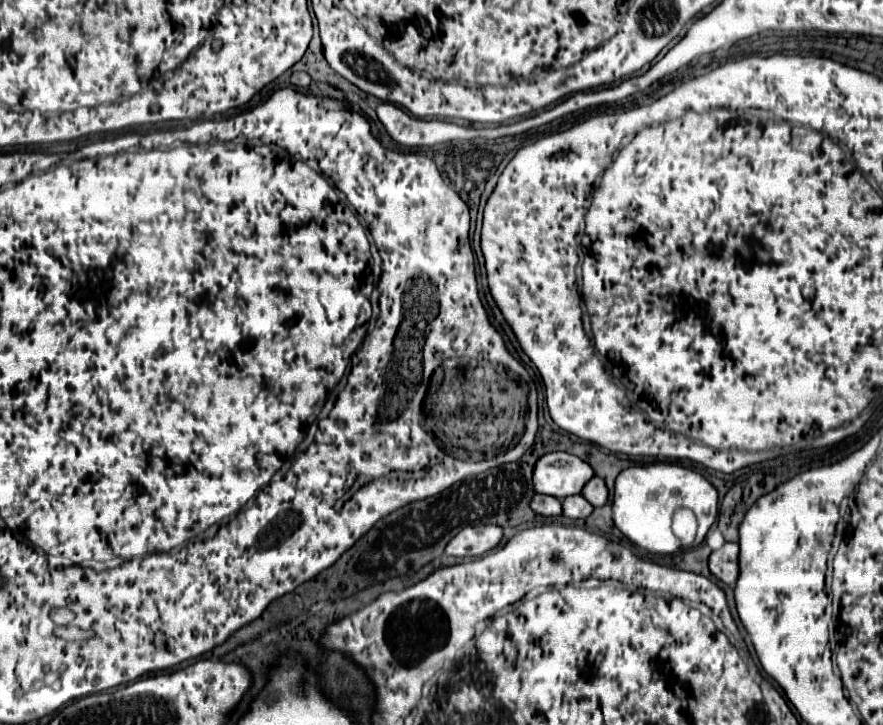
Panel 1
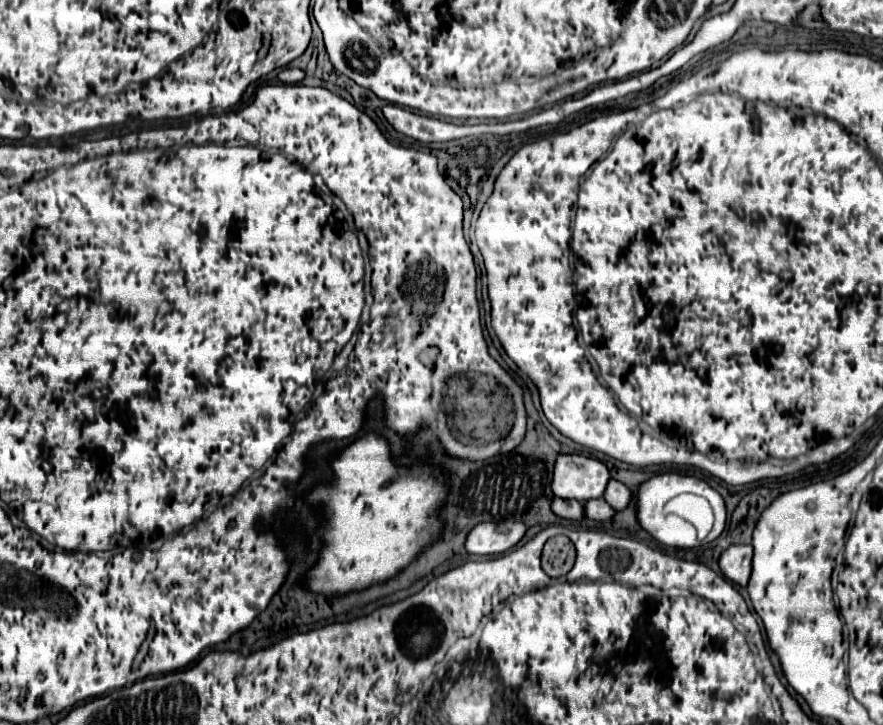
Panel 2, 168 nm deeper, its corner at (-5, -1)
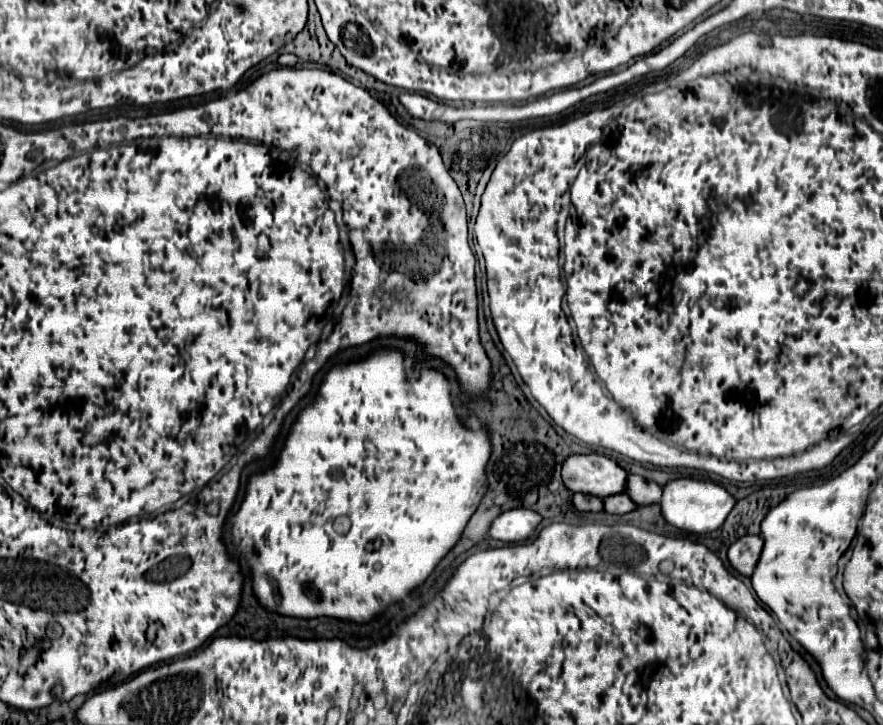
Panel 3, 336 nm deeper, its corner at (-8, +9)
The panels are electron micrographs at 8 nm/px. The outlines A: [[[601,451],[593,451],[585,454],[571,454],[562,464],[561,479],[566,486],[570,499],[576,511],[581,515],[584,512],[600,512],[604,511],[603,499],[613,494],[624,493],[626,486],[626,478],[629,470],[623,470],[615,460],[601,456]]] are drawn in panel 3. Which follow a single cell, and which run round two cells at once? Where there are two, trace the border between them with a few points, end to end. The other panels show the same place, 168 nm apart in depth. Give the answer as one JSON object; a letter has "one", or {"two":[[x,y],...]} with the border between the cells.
{"A":{"two":[[571,493],[588,493],[597,495],[602,499]]}}

